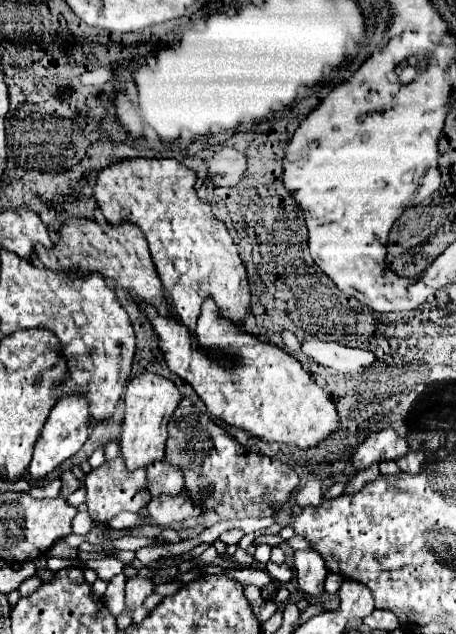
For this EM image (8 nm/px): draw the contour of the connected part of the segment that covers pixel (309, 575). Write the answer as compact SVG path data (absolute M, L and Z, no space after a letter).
M296 551L294 567L296 567L296 579L300 589L320 599L324 595L324 579L328 575L324 559L314 551Z

